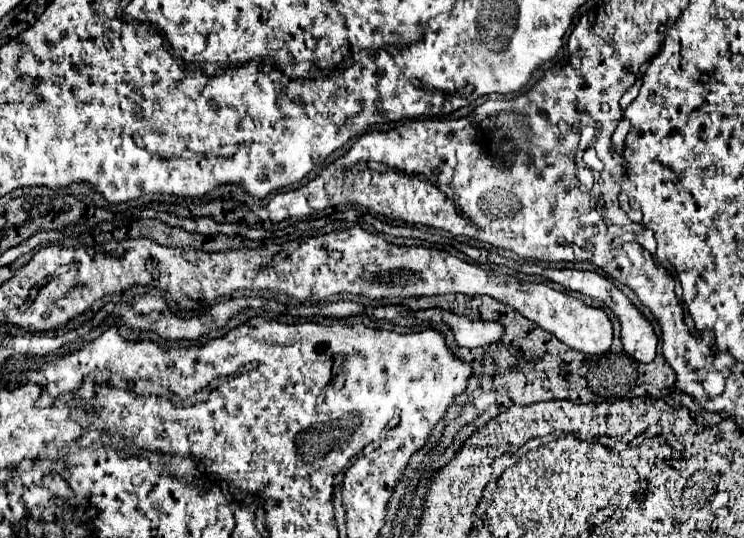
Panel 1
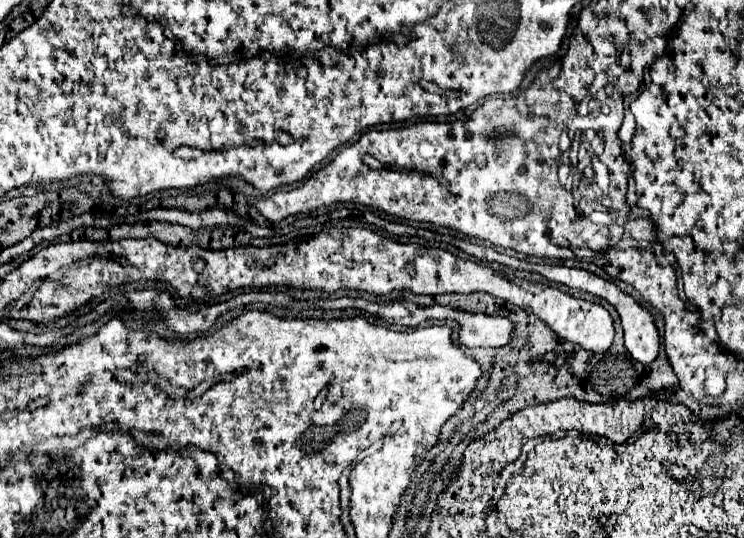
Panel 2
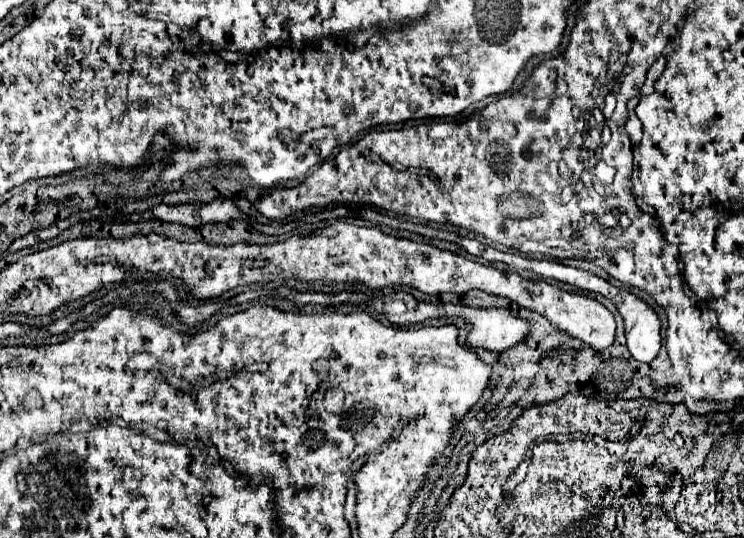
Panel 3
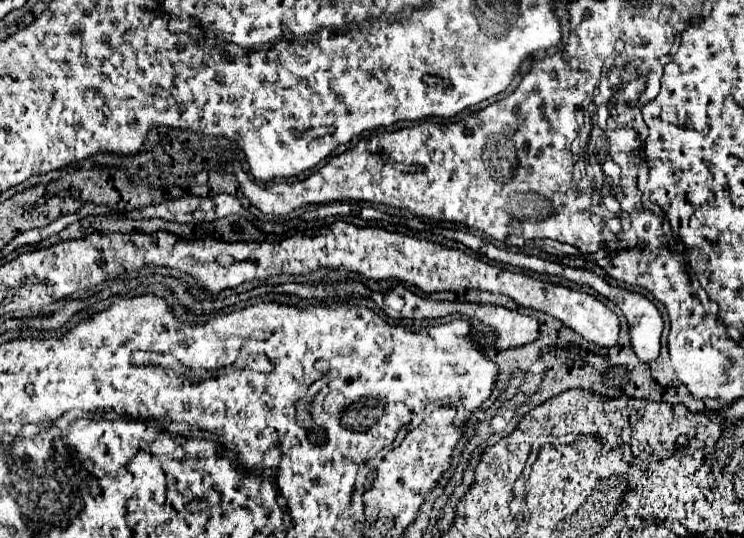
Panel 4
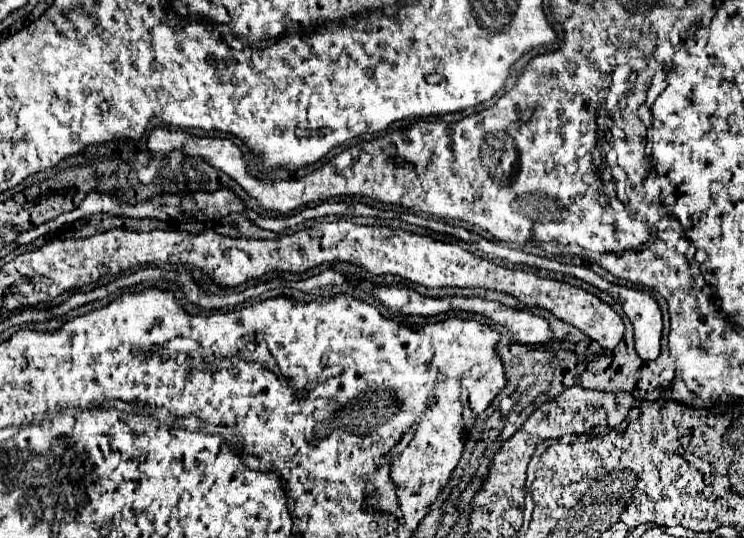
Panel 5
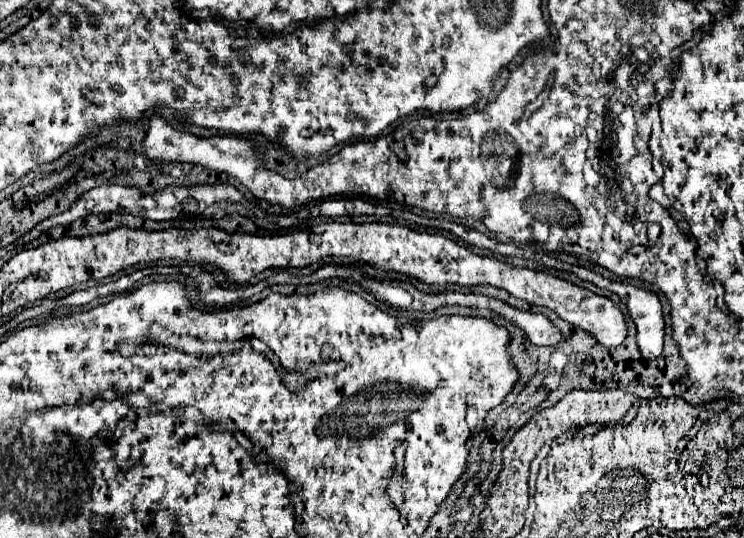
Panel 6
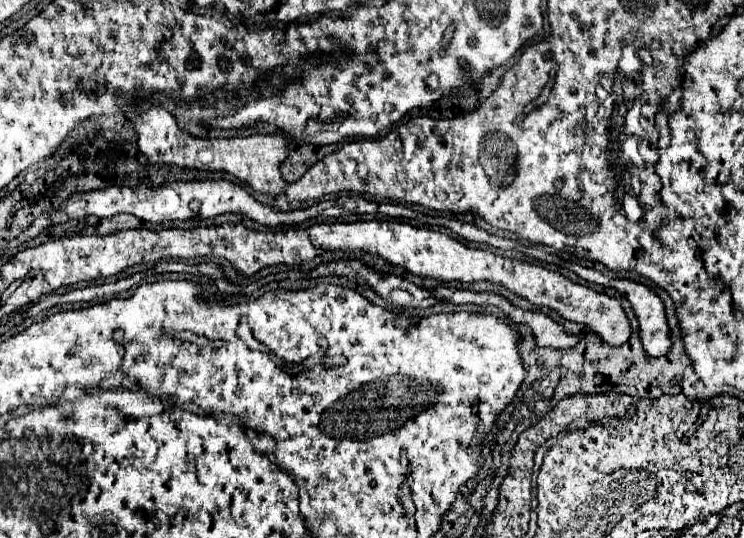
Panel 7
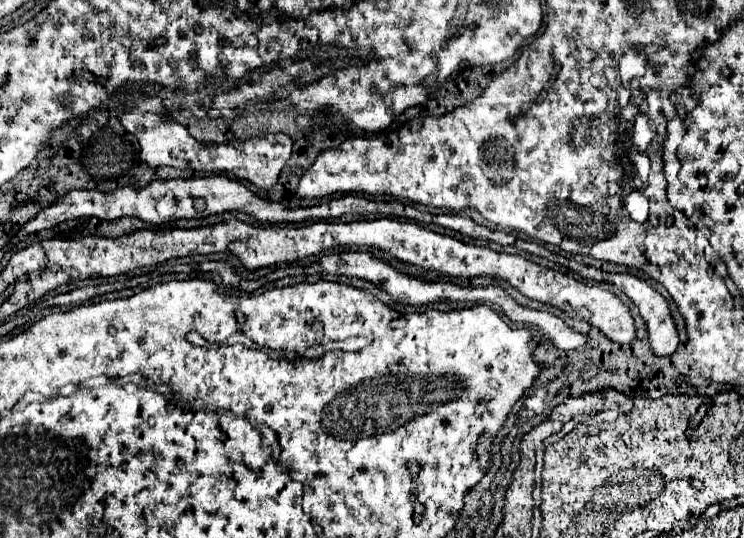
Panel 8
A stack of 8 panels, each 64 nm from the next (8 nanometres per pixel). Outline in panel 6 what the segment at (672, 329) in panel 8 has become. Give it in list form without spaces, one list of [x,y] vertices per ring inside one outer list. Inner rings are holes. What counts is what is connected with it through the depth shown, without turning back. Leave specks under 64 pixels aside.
[[[576,266],[574,268],[576,276],[586,280],[586,282],[592,282],[600,288],[606,288],[614,294],[618,294],[618,298],[626,304],[628,312],[630,312],[630,318],[634,320],[636,328],[638,328],[638,334],[636,334],[636,342],[638,342],[638,348],[642,352],[642,358],[644,360],[652,360],[652,358],[658,358],[662,354],[662,346],[664,346],[664,318],[662,318],[662,306],[660,306],[660,300],[656,294],[648,292],[648,290],[642,290],[642,288],[636,288],[632,284],[626,284],[626,282],[612,282],[612,280],[606,280],[602,278],[600,274],[588,270],[588,268],[580,268]]]

